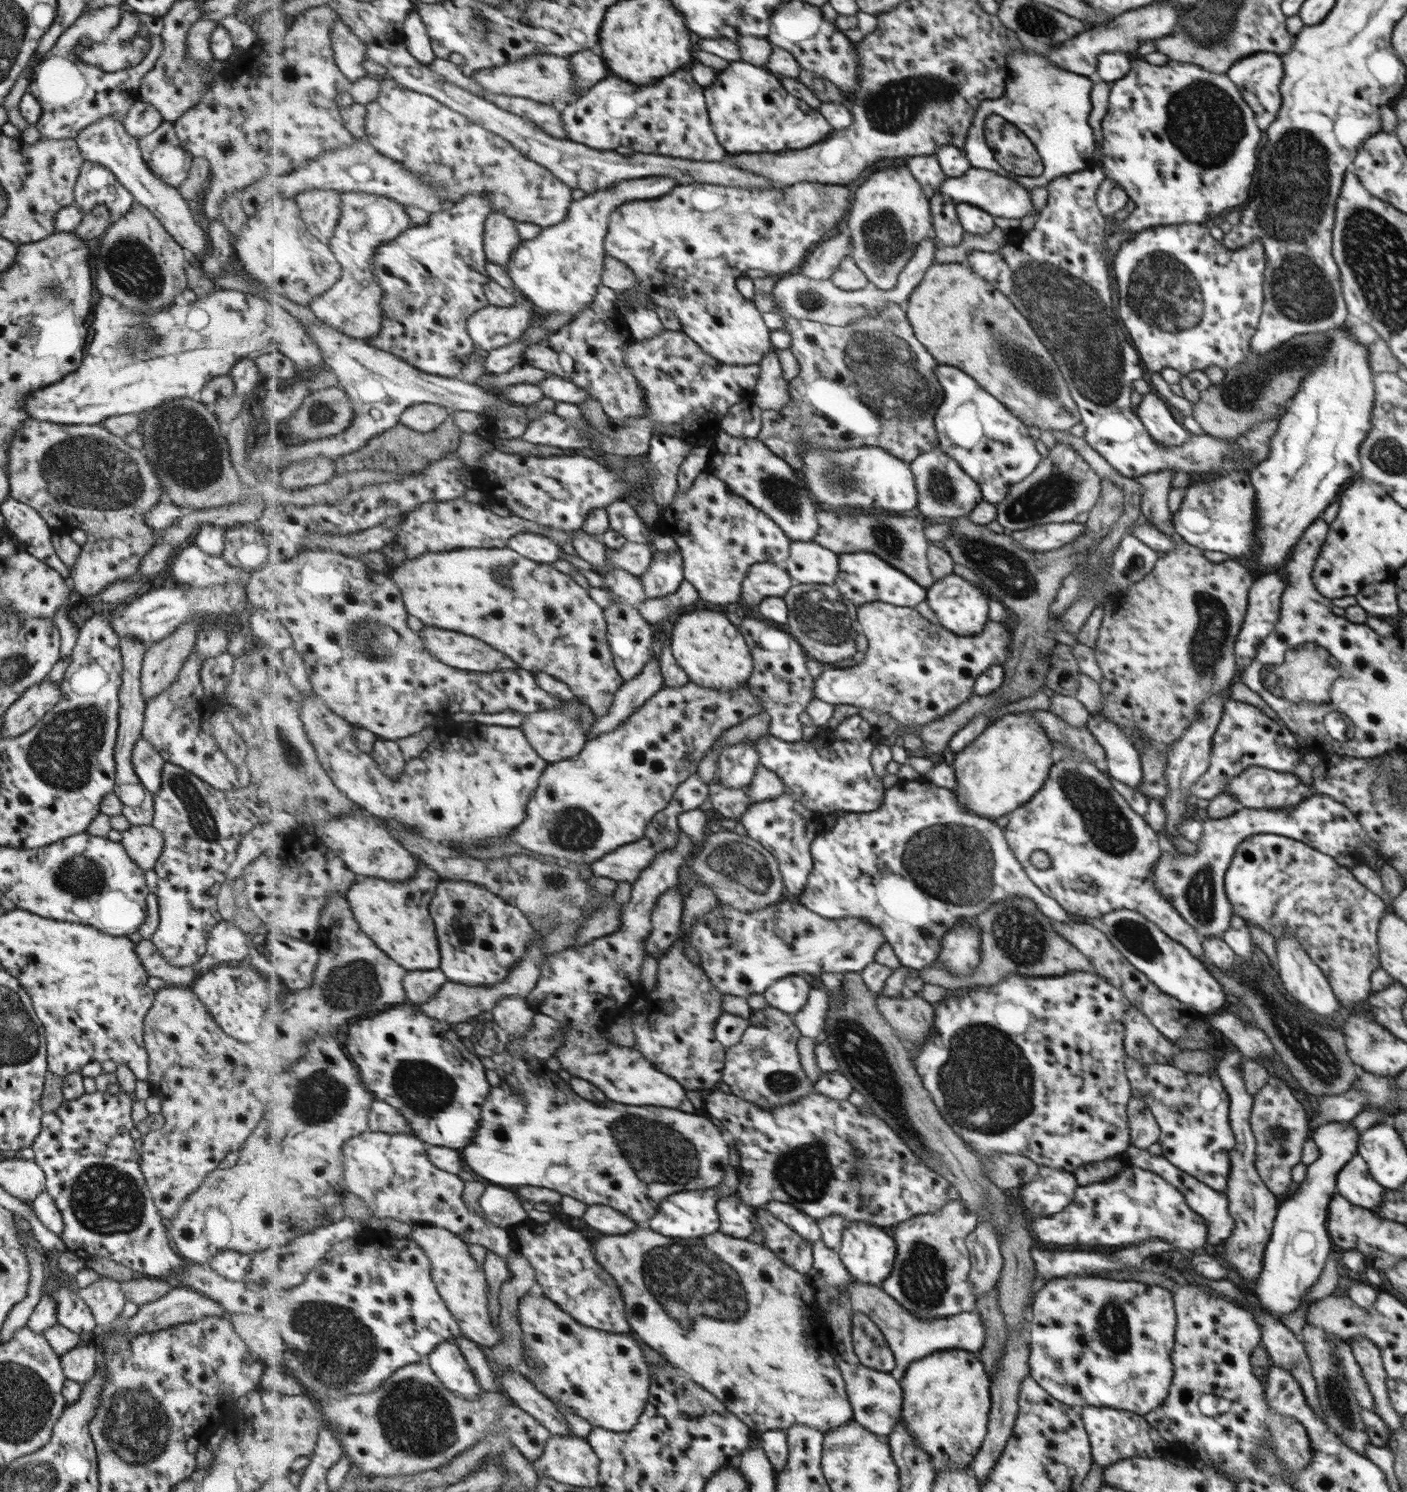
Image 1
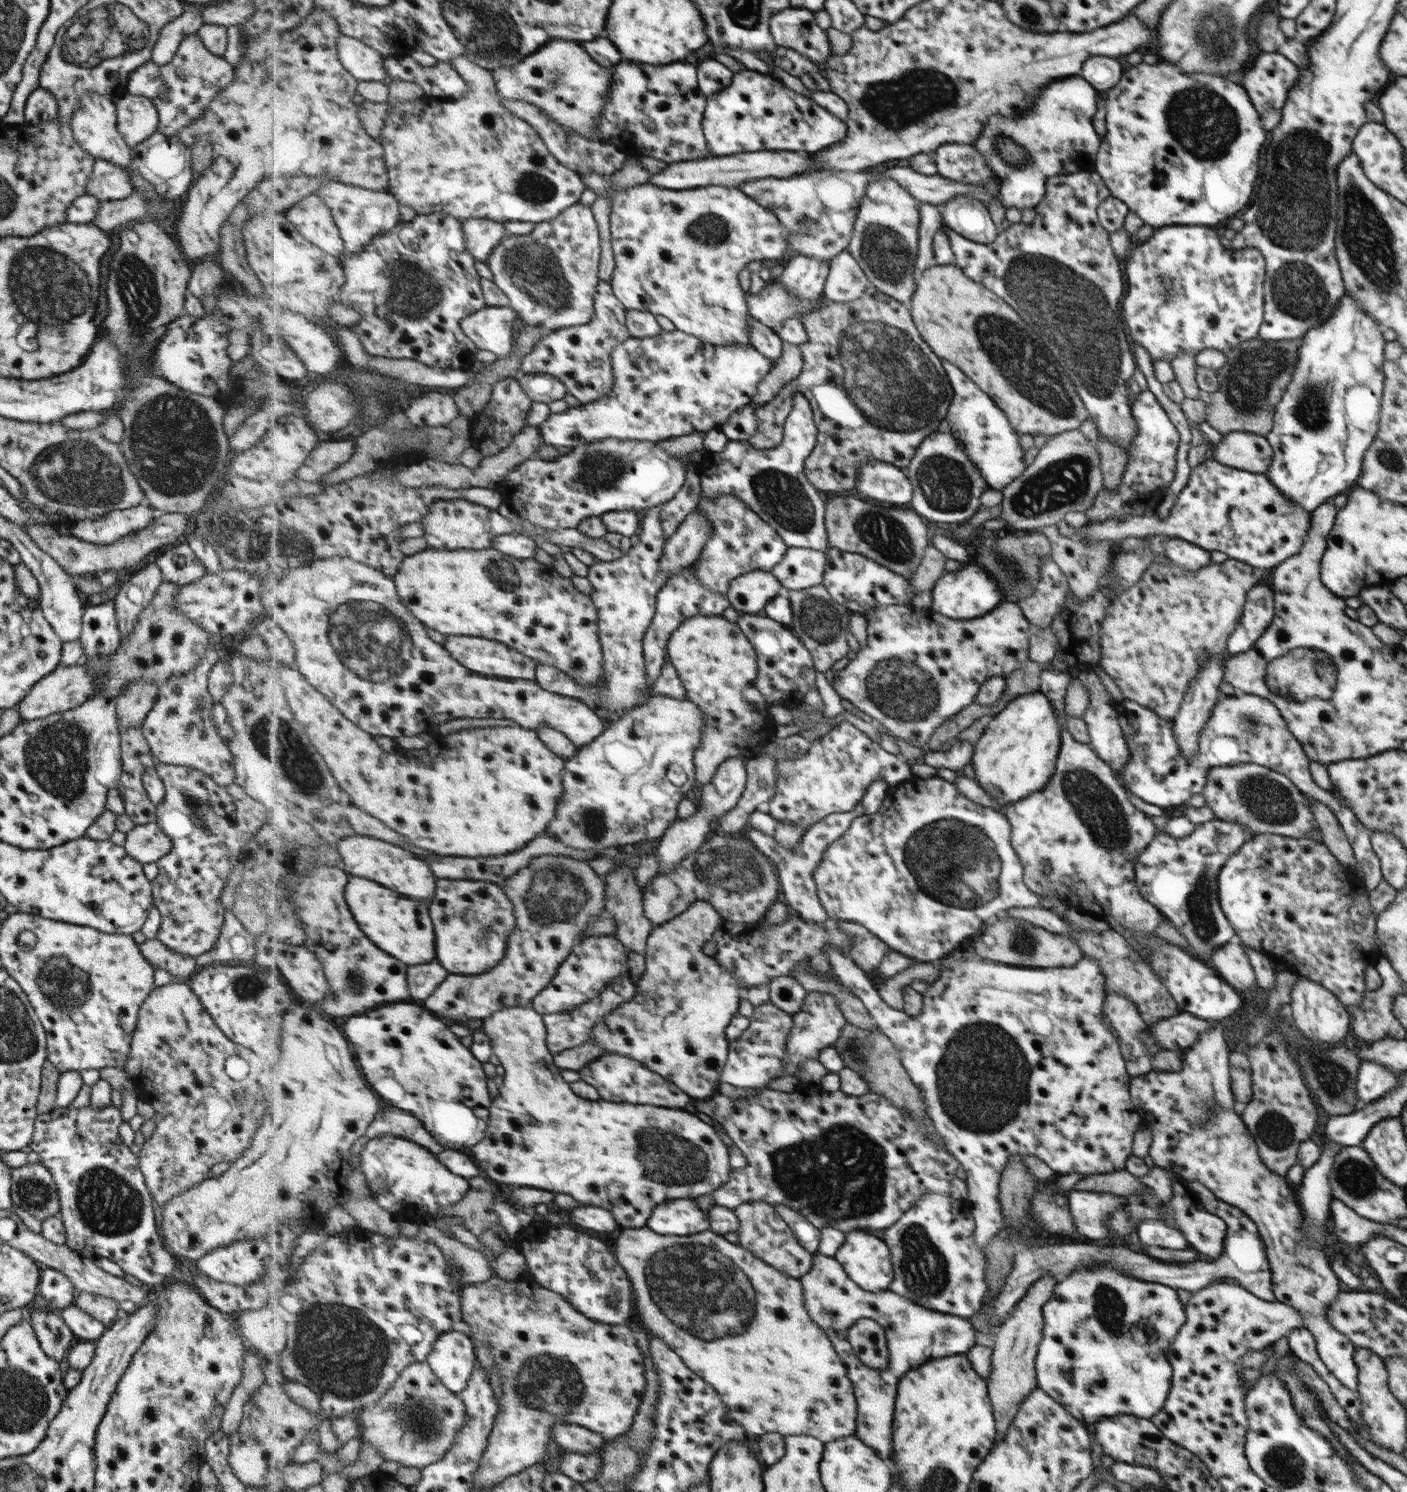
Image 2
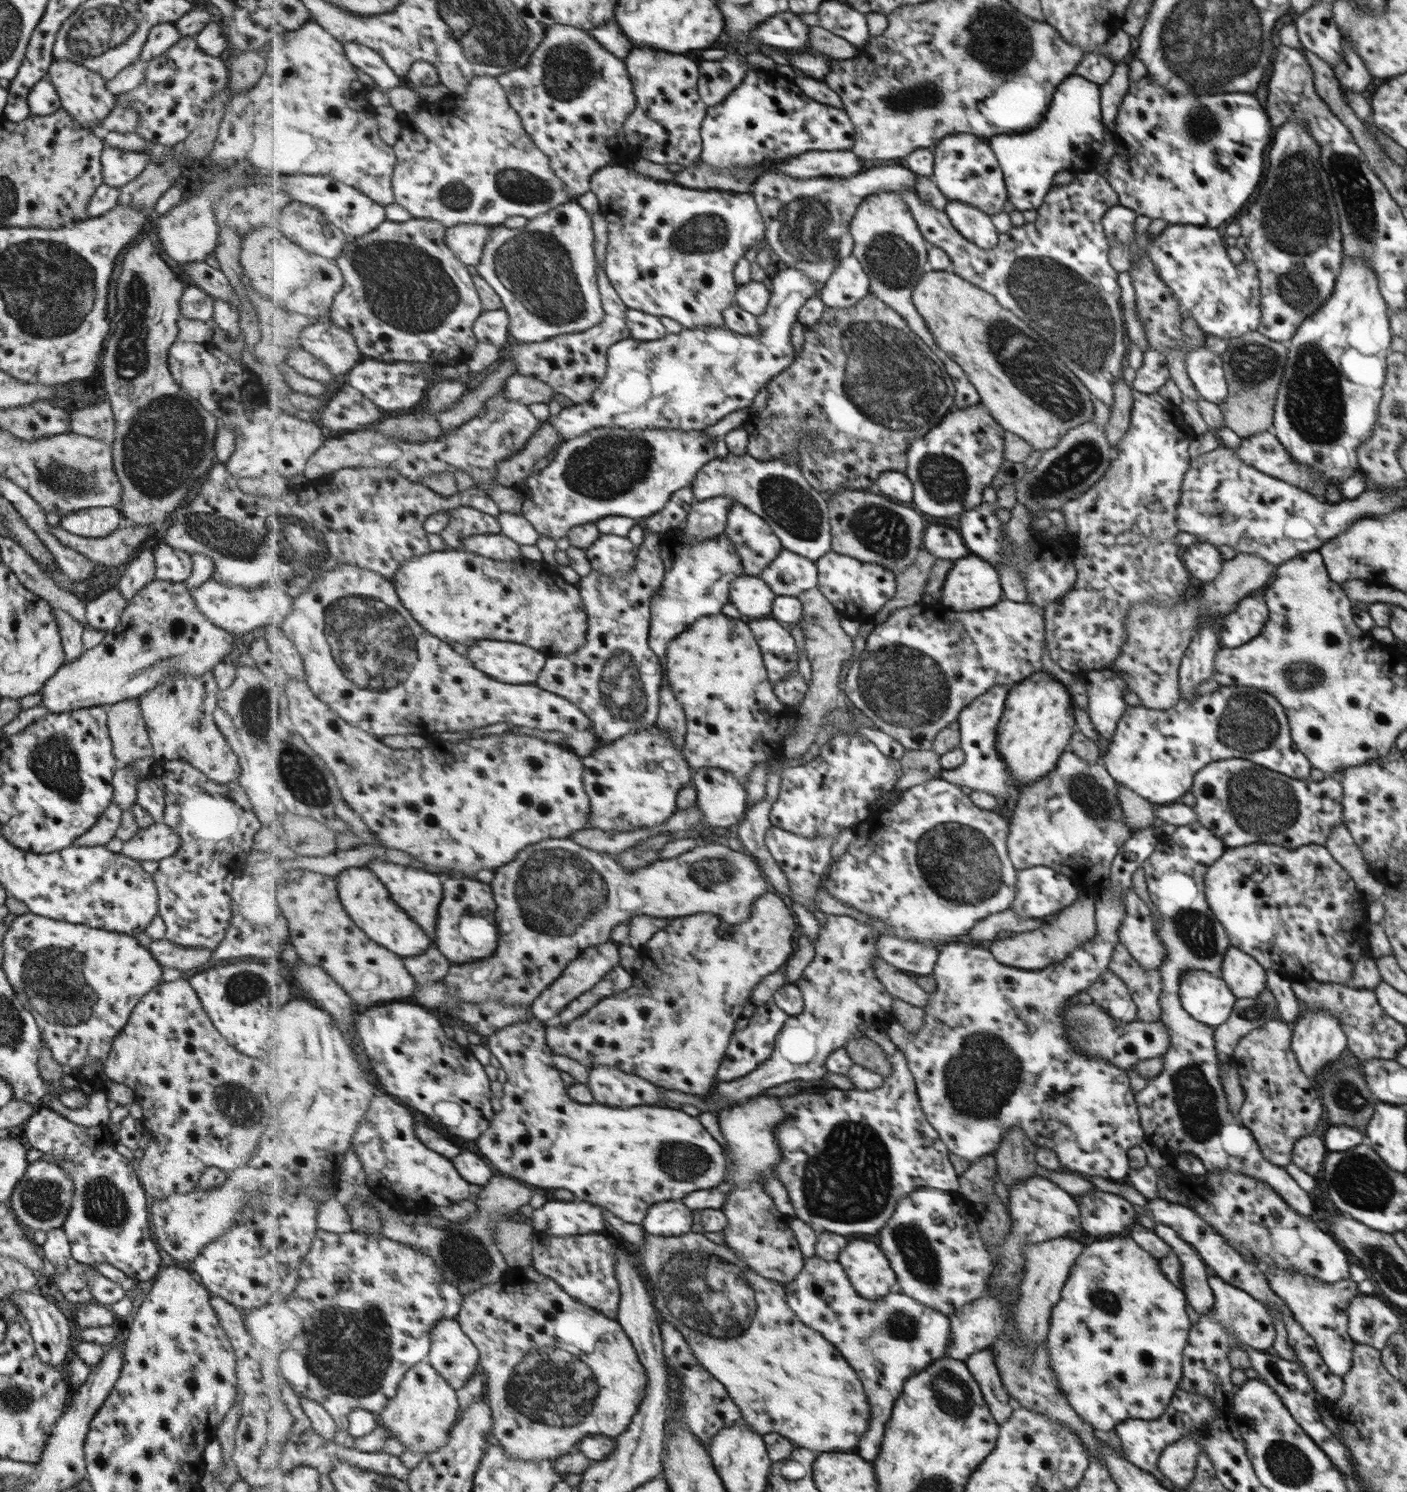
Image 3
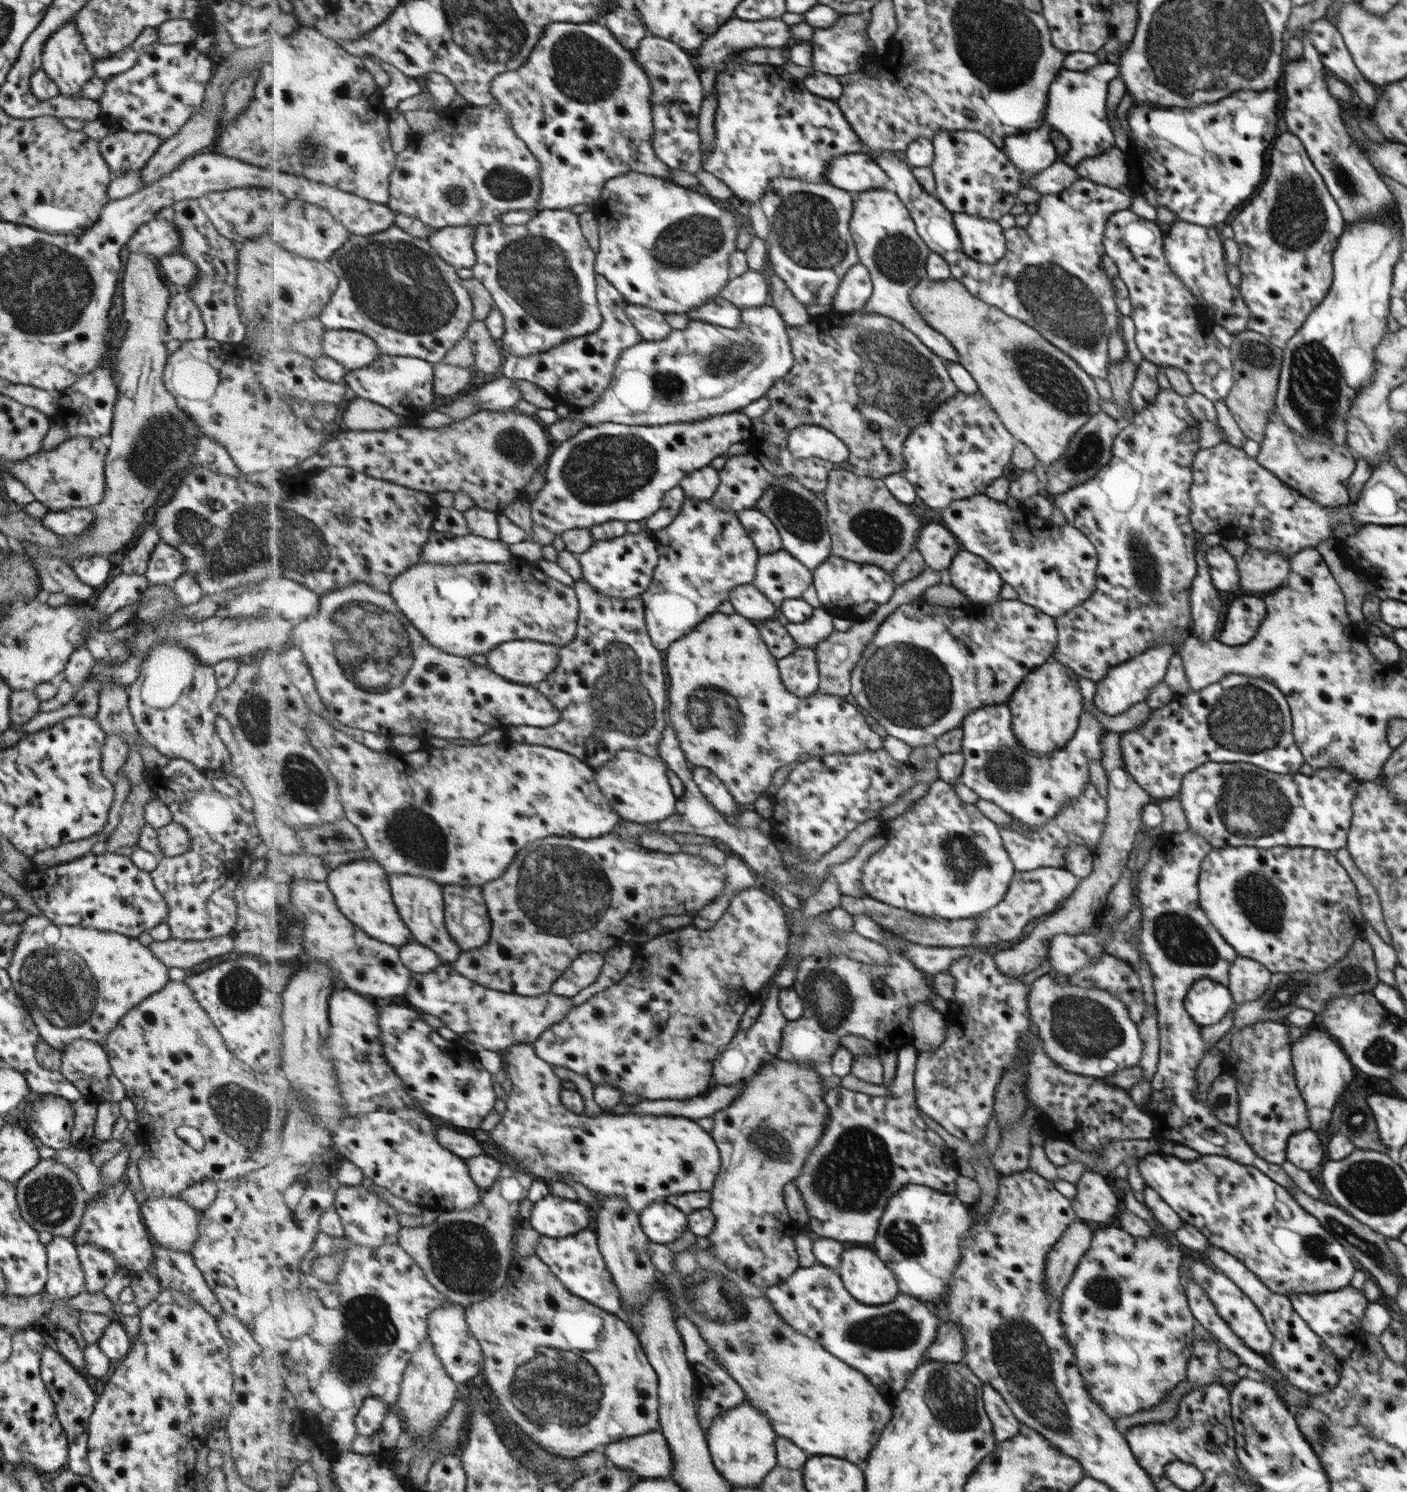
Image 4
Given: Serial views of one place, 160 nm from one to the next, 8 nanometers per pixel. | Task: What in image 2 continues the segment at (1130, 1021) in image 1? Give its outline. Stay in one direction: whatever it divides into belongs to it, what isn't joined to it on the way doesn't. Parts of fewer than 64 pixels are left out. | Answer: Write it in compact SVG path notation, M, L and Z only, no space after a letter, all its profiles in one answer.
M1108 994L1104 1004L1105 1019L1115 1029L1120 1052L1127 1062L1127 1072L1132 1078L1149 1073L1153 1068L1153 1055L1143 1049L1139 1036L1146 1026L1139 1010L1126 997Z

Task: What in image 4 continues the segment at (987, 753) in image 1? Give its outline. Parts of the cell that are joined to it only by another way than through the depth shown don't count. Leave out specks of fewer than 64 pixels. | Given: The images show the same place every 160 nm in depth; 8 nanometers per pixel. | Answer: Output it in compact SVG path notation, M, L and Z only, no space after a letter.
M1050 660L1037 667L1037 672L1028 672L1029 680L1021 684L1017 689L1017 696L1011 696L1007 705L1012 713L1010 720L1011 730L1017 736L1018 743L1026 750L1029 756L1042 757L1050 752L1063 748L1065 743L1075 734L1077 730L1077 718L1080 718L1081 712L1081 692L1078 685L1078 676L1069 667L1057 664Z

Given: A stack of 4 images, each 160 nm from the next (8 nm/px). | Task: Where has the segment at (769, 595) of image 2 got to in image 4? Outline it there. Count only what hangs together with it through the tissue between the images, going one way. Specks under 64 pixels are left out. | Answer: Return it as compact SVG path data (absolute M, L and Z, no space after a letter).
M753 583L736 587L728 600L737 613L741 616L749 616L751 620L774 619L778 610L775 603L765 596L765 592Z

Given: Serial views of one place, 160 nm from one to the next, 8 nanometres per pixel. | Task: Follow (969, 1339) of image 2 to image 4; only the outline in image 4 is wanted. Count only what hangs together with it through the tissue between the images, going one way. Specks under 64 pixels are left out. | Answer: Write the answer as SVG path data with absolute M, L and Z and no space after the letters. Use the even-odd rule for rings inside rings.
M820 1263L811 1268L799 1267L791 1278L776 1283L765 1293L789 1326L818 1340L829 1352L865 1373L881 1394L893 1402L917 1368L925 1364L925 1353L939 1324L930 1305L905 1293L889 1304L863 1304L848 1291L837 1270ZM983 1384L982 1396L984 1411L992 1423L992 1431L995 1433L995 1443L999 1444L1017 1435L1020 1423L1005 1404L1000 1393L991 1384Z

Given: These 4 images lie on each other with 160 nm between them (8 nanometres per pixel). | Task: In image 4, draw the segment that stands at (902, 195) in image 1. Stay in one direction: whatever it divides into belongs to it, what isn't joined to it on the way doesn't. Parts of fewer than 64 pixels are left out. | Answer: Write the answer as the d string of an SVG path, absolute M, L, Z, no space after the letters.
M891 187L881 189L871 189L857 194L854 202L854 213L851 222L851 231L856 247L860 255L860 262L863 263L870 270L872 281L874 282L874 293L870 301L866 304L863 312L855 312L856 314L868 314L868 312L875 312L882 316L899 321L904 324L911 332L914 332L920 337L921 342L928 346L937 356L940 356L945 361L958 362L958 352L953 348L945 337L940 333L935 333L935 329L924 317L916 310L912 303L912 290L923 279L927 279L928 258L933 252L932 248L923 240L920 235L916 222L912 217L912 212L909 207L901 200L901 197Z

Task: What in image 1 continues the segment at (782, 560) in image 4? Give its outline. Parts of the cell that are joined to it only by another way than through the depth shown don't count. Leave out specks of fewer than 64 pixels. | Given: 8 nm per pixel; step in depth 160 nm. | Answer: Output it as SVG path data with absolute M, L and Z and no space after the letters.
M795 541L784 564L795 583L834 586L839 576L839 556L815 541Z

